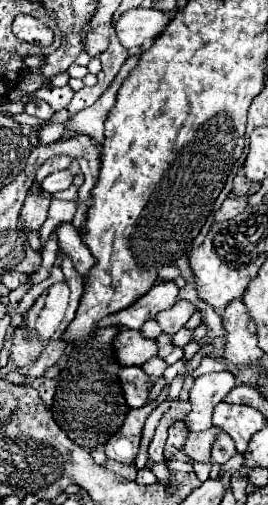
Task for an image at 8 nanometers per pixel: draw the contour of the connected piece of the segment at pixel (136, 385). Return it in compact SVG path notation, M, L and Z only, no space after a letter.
M124 367L124 371L120 371L120 381L124 383L124 395L130 407L142 407L148 403L152 383L142 367Z

